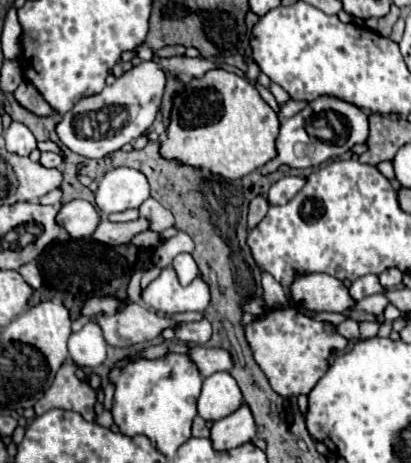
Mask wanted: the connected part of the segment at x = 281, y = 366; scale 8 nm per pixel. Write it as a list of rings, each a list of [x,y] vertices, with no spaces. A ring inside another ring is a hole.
[[[292,308],[274,310],[262,316],[260,322],[246,326],[246,338],[254,352],[256,362],[268,376],[272,388],[282,396],[298,396],[308,394],[314,384],[328,370],[328,356],[334,350],[344,350],[349,341],[334,332],[332,324],[316,322],[306,316],[300,316]]]

